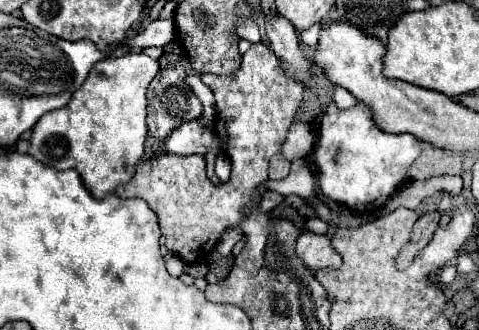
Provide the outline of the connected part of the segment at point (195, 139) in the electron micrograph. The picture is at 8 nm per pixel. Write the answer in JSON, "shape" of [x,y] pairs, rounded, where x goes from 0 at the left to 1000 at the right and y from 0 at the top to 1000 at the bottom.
{"shape":[[[399,367],[370,385],[349,415],[340,452],[365,470],[399,470],[399,464],[428,470],[432,458],[445,458],[445,452],[457,458],[461,433],[466,433],[461,415],[441,385],[424,385],[415,367]]]}

